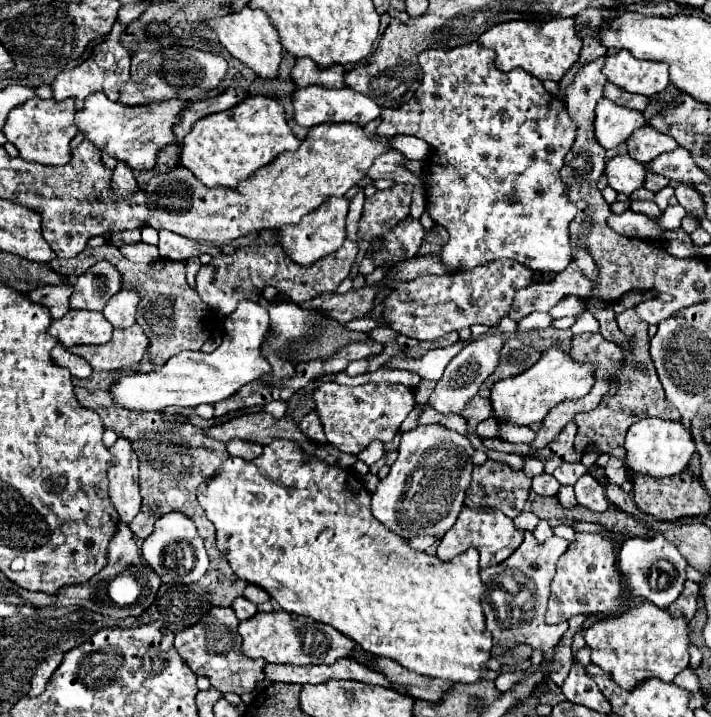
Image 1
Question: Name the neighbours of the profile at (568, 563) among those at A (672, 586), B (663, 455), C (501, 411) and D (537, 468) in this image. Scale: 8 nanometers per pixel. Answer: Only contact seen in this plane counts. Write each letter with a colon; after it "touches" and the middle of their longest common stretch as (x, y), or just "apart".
A: touches (621, 576)
B: apart
C: apart
D: apart

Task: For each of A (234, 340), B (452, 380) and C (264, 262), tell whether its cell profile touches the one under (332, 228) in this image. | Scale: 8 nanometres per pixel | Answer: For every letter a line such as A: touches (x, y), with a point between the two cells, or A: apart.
A: apart
B: apart
C: touches (314, 261)

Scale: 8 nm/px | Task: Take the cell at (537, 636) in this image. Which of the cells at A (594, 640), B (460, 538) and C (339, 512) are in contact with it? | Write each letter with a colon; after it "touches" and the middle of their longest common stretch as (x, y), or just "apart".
A: apart
B: touches (509, 556)
C: touches (482, 609)

